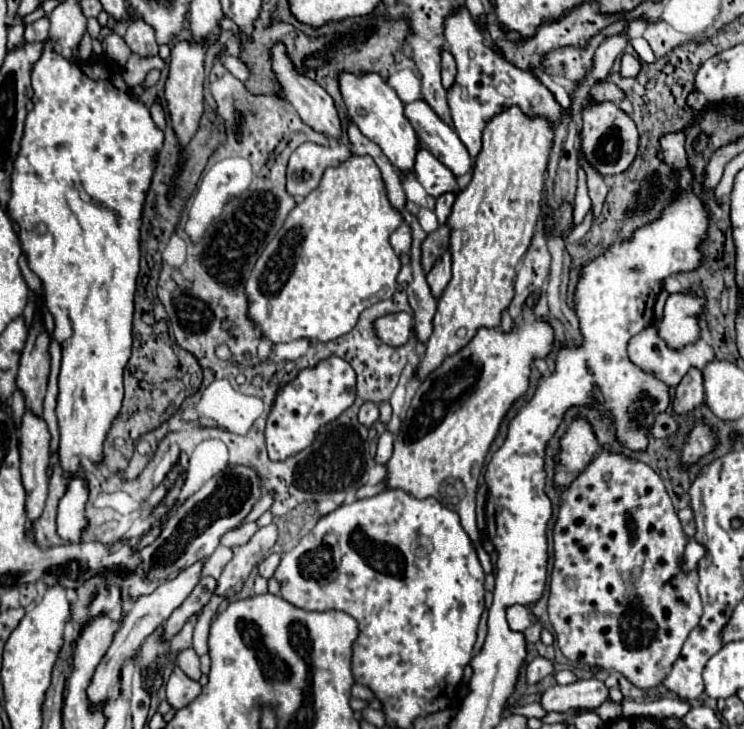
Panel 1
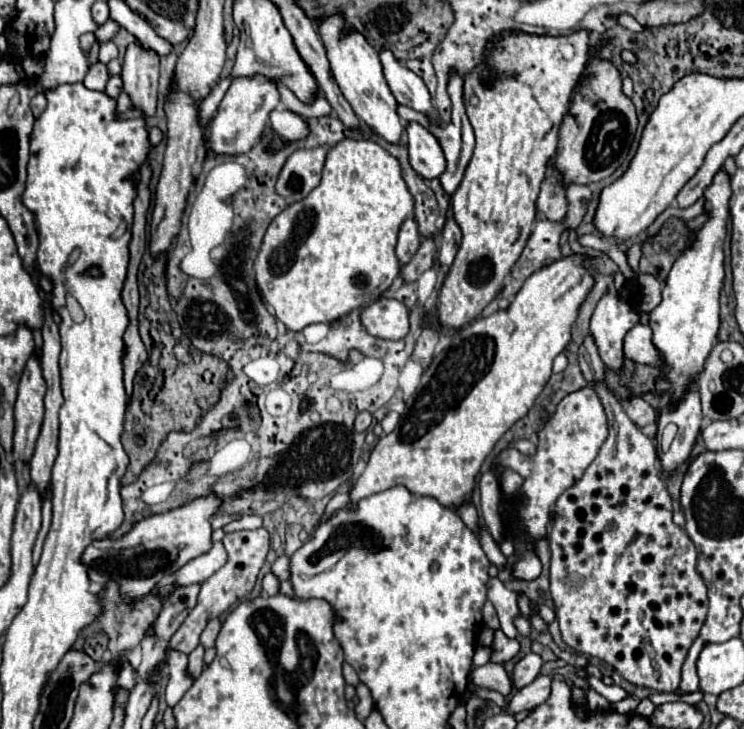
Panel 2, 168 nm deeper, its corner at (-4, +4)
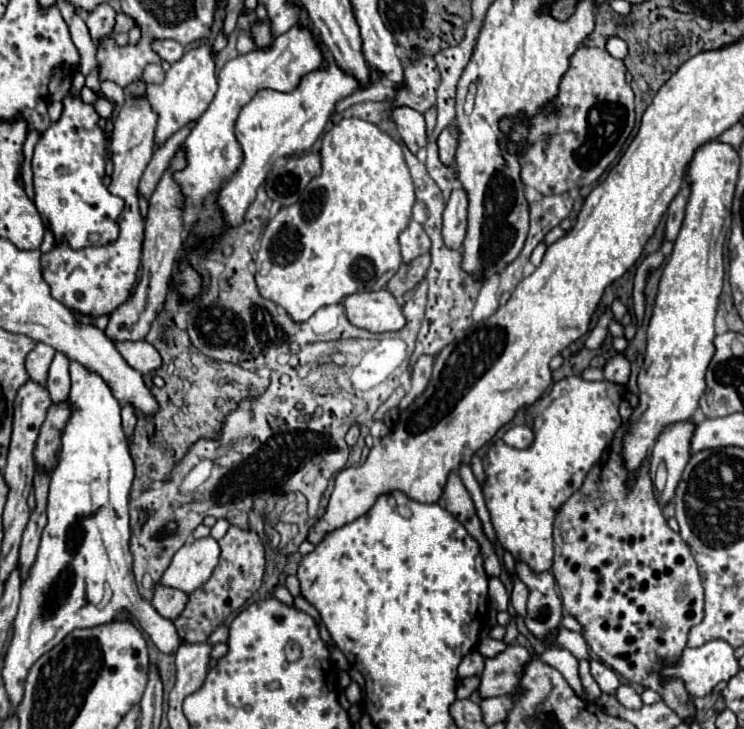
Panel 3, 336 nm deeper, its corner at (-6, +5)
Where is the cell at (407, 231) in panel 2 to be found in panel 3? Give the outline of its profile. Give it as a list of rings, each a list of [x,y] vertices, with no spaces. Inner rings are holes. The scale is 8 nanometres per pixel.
[[[410,221],[408,227],[400,233],[400,247],[402,247],[404,263],[416,259],[418,255],[428,253],[430,251],[430,239],[428,239],[424,227],[416,221]]]

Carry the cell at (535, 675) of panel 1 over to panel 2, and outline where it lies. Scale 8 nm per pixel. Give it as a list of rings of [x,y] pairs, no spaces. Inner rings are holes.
[[[530,652],[524,658],[520,658],[514,666],[514,672],[512,672],[514,688],[520,690],[522,686],[528,686],[540,674],[540,668],[542,668],[542,658],[538,654]]]

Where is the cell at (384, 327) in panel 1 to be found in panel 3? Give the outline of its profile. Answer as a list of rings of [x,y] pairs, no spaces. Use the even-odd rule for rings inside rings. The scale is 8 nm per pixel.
[[[388,289],[354,293],[344,299],[344,307],[348,321],[370,333],[394,333],[406,325],[402,307]]]

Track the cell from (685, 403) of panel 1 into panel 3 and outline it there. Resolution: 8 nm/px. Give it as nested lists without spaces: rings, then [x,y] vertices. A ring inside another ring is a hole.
[[[692,419],[680,421],[666,425],[664,431],[658,435],[656,445],[652,449],[652,459],[650,459],[650,475],[656,473],[656,465],[664,459],[666,469],[668,469],[668,481],[664,491],[658,495],[660,505],[666,505],[674,497],[674,489],[682,477],[682,471],[690,459],[690,441],[694,437],[696,423]]]

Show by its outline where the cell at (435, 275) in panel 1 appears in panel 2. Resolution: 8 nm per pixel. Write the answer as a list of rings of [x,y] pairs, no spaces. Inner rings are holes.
[[[448,214],[446,218],[446,226],[440,234],[440,240],[438,240],[438,260],[442,262],[442,266],[450,266],[454,262],[454,256],[456,256],[456,250],[460,246],[460,240],[462,240],[462,232],[460,232],[460,226],[456,224],[454,216]]]

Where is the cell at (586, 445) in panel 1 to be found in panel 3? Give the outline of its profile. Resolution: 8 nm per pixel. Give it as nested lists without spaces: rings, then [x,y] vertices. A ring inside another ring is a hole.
[[[566,377],[554,383],[548,395],[528,407],[528,415],[534,417],[532,447],[518,451],[498,439],[482,461],[488,475],[482,491],[496,537],[514,559],[524,561],[534,573],[552,567],[552,523],[556,511],[580,489],[586,473],[600,459],[616,429],[622,425],[618,403],[624,391],[626,387],[610,381]]]

